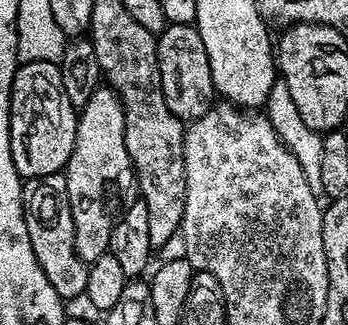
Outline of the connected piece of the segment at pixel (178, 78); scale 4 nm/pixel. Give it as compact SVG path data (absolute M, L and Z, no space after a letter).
M169 24L156 41L156 53L162 90L166 106L170 106L170 114L185 122L202 118L202 114L212 109L218 96L214 78L210 74L210 58L206 58L202 34L198 34L198 30L191 24Z

